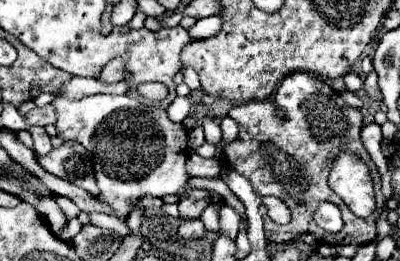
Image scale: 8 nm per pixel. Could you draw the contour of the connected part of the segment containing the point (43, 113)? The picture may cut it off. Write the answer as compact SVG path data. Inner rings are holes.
M47 104L47 106L43 106L43 108L31 110L31 112L25 116L25 120L27 120L29 124L47 126L47 124L55 124L55 122L57 122L57 112L55 112L53 104Z

